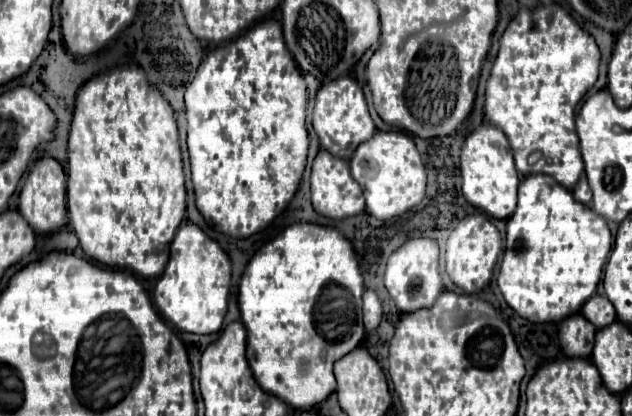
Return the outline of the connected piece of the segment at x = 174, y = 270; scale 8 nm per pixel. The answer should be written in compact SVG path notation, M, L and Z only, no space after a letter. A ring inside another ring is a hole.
M184 220L170 244L170 262L154 288L154 304L164 320L182 332L214 334L222 328L230 292L230 260L196 224Z

